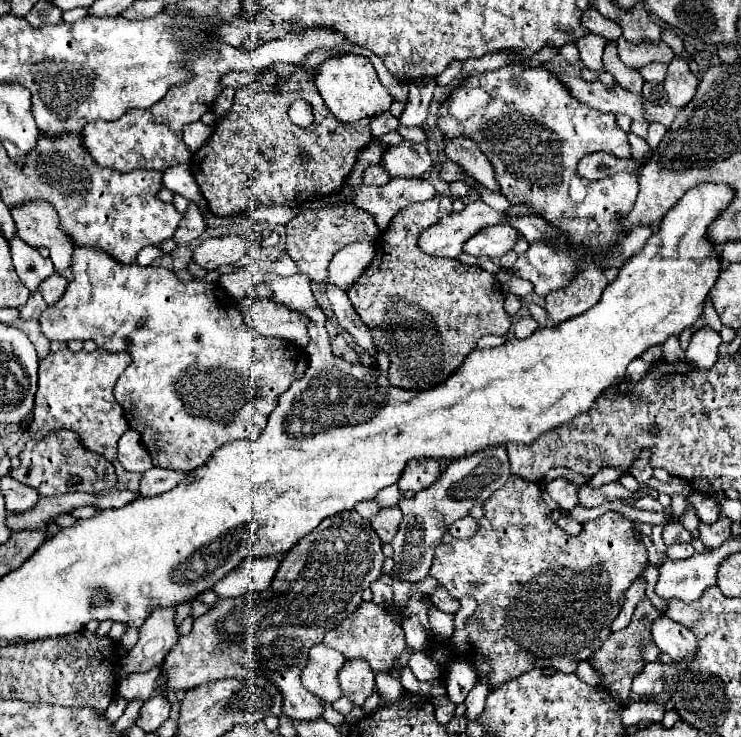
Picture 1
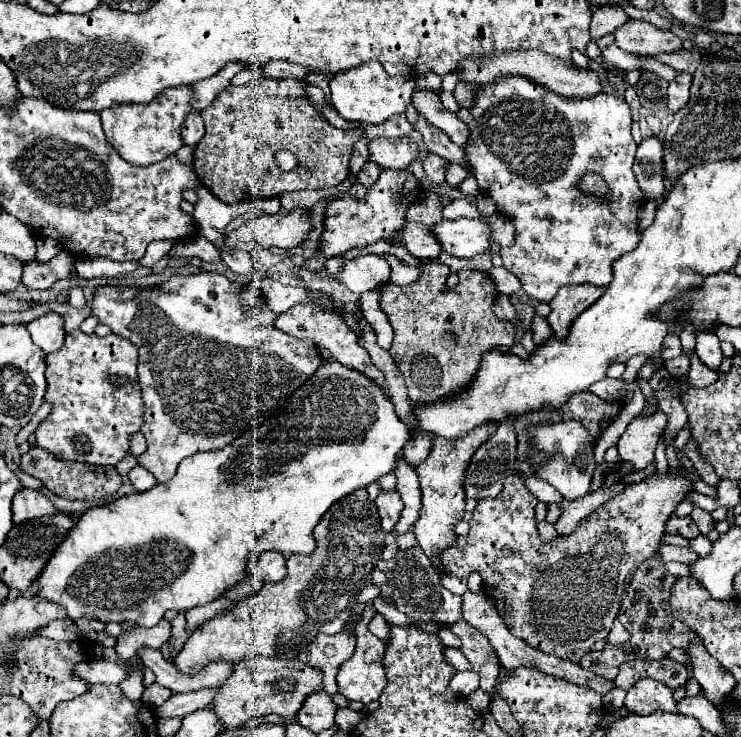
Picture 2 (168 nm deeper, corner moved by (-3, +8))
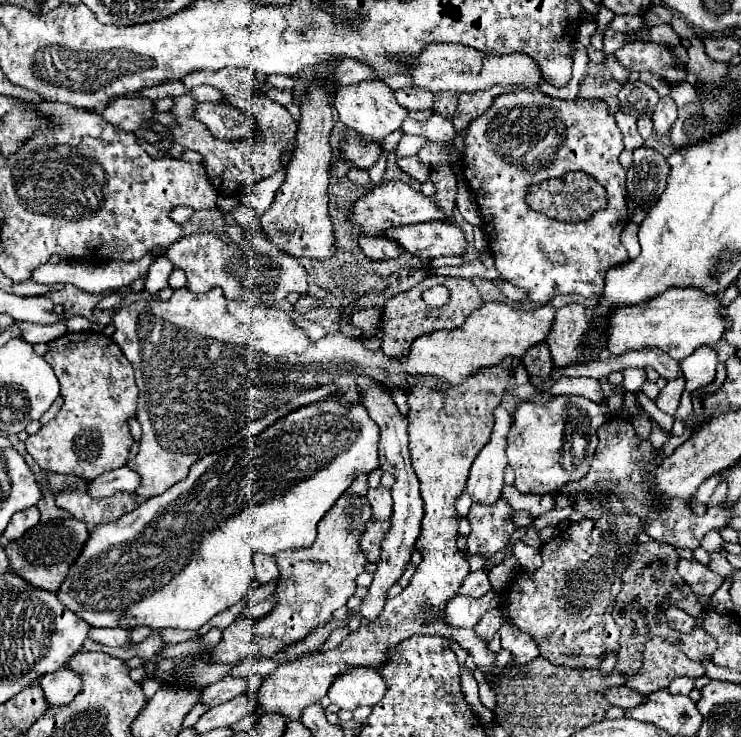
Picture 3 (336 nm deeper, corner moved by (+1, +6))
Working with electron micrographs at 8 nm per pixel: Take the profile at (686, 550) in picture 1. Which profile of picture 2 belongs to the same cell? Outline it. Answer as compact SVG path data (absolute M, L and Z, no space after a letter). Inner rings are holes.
M696 536L694 540L690 540L690 548L698 554L698 556L708 556L708 552L712 550L712 542L706 536Z

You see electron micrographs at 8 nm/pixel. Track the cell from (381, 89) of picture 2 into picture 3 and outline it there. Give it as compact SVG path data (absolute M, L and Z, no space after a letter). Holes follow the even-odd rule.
M362 80L358 84L338 86L334 92L334 108L336 108L342 124L346 124L348 128L352 128L358 134L364 134L366 138L372 138L376 142L384 140L390 132L398 130L400 124L404 122L404 118L408 116L408 110L396 102L392 88L388 88L380 80Z

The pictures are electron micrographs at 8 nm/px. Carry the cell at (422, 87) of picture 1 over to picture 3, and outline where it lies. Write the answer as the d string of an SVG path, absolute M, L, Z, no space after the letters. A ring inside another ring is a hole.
M406 136L404 144L396 146L396 154L402 156L416 156L420 152L420 148L424 148L428 144L428 138L424 136Z

